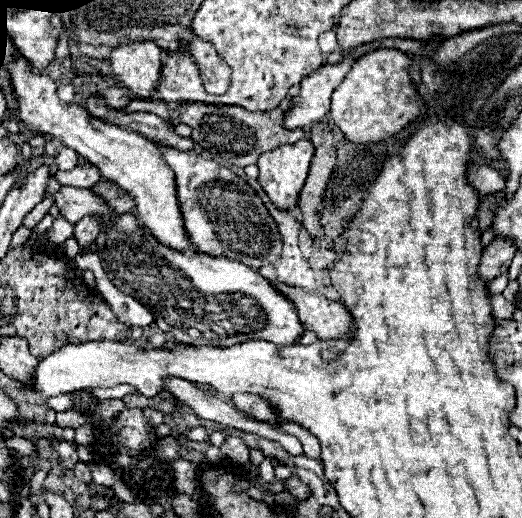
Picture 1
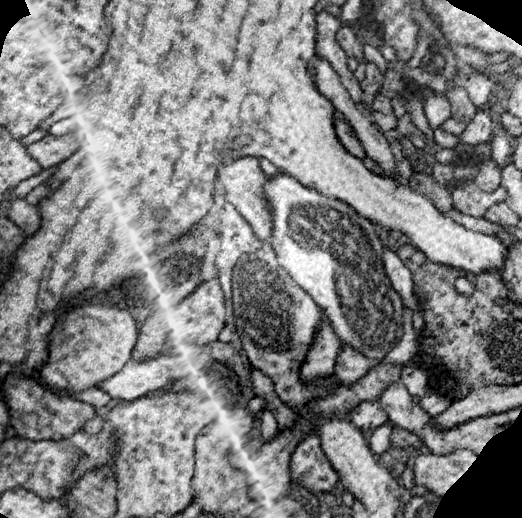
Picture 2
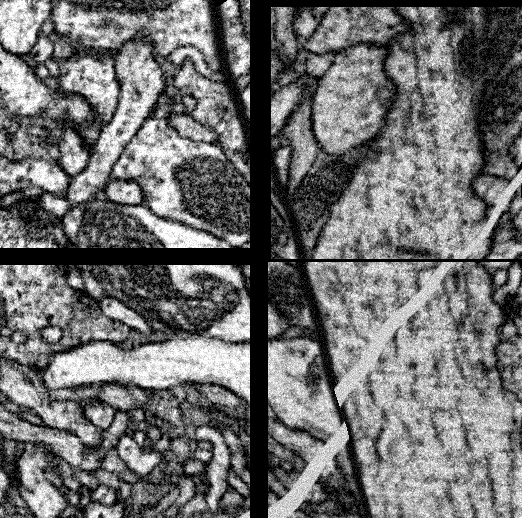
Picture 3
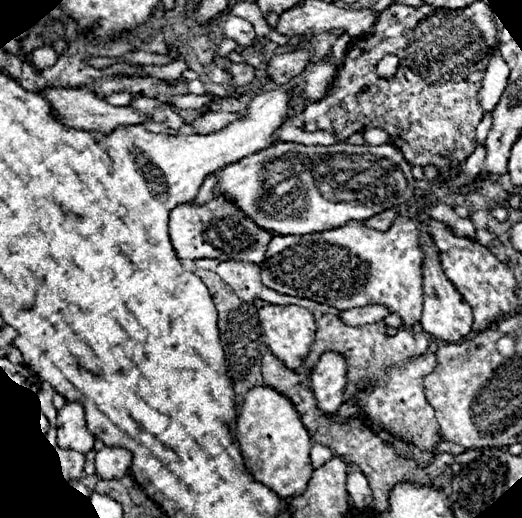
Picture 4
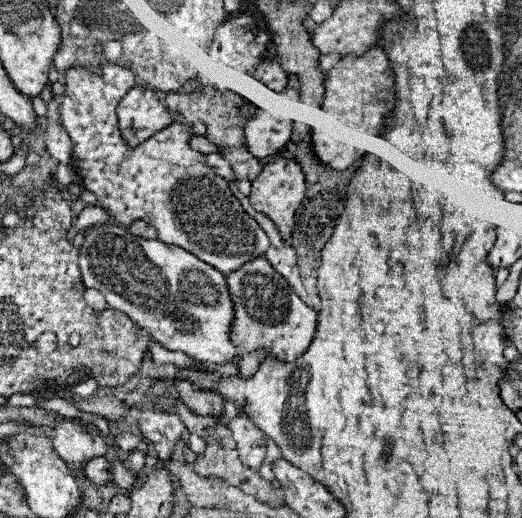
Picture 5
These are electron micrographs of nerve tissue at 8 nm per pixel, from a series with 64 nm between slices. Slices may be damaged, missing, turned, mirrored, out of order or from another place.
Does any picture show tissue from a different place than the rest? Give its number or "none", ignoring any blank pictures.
none

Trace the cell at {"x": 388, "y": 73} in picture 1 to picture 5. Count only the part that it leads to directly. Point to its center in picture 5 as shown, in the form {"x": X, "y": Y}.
{"x": 359, "y": 92}

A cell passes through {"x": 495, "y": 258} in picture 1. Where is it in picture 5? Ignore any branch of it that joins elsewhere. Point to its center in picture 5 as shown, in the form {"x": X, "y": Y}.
{"x": 509, "y": 247}

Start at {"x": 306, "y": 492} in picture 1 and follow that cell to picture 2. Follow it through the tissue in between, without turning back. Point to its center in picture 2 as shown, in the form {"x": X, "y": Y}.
{"x": 352, "y": 45}

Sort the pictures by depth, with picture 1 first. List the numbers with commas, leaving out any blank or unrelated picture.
1, 2, 3, 4, 5

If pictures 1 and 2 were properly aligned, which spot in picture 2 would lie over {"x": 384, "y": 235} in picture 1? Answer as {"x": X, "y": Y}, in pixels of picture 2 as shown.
{"x": 138, "y": 214}

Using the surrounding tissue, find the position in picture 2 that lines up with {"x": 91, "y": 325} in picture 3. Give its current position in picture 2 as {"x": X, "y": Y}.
{"x": 426, "y": 270}

